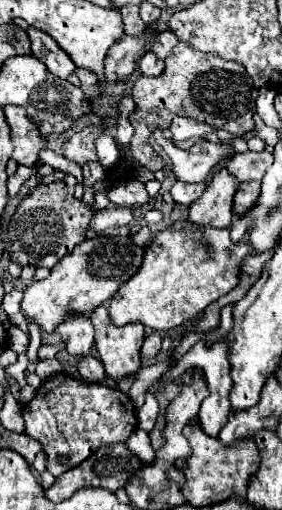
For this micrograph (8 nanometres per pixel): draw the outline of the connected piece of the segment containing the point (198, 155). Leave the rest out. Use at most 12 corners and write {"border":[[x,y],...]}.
{"border":[[154,130],[156,144],[172,154],[172,176],[202,182],[218,160],[234,156],[232,142],[202,140],[182,150]]}

